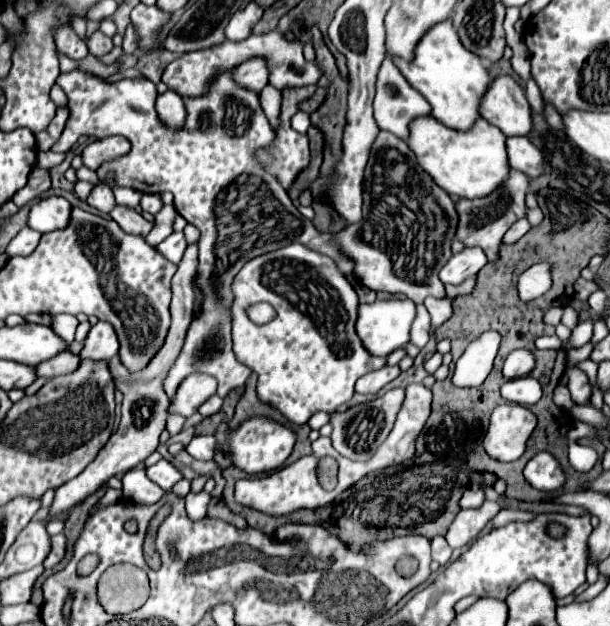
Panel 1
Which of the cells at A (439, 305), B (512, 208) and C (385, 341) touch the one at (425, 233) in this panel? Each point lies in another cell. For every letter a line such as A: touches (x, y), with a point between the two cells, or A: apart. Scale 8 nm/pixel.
A: touches (434, 296)
B: touches (457, 217)
C: touches (412, 301)

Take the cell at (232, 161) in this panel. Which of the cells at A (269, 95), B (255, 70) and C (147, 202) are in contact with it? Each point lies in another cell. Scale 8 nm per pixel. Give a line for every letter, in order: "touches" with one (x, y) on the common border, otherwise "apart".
A: touches (263, 111)
B: touches (241, 86)
C: touches (151, 193)

